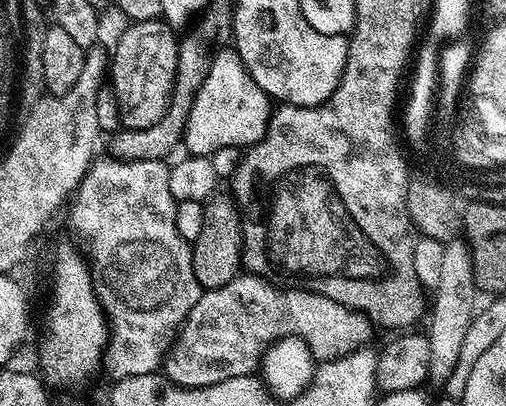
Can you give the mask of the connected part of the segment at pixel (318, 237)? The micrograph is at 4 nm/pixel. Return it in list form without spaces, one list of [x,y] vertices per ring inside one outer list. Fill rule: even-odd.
[[[293,170],[281,177],[275,185],[272,205],[268,208],[268,259],[273,265],[288,272],[305,272],[308,276],[326,278],[376,280],[386,272],[386,263],[380,251],[362,234],[362,230],[341,206],[340,196],[327,177],[316,170]]]

